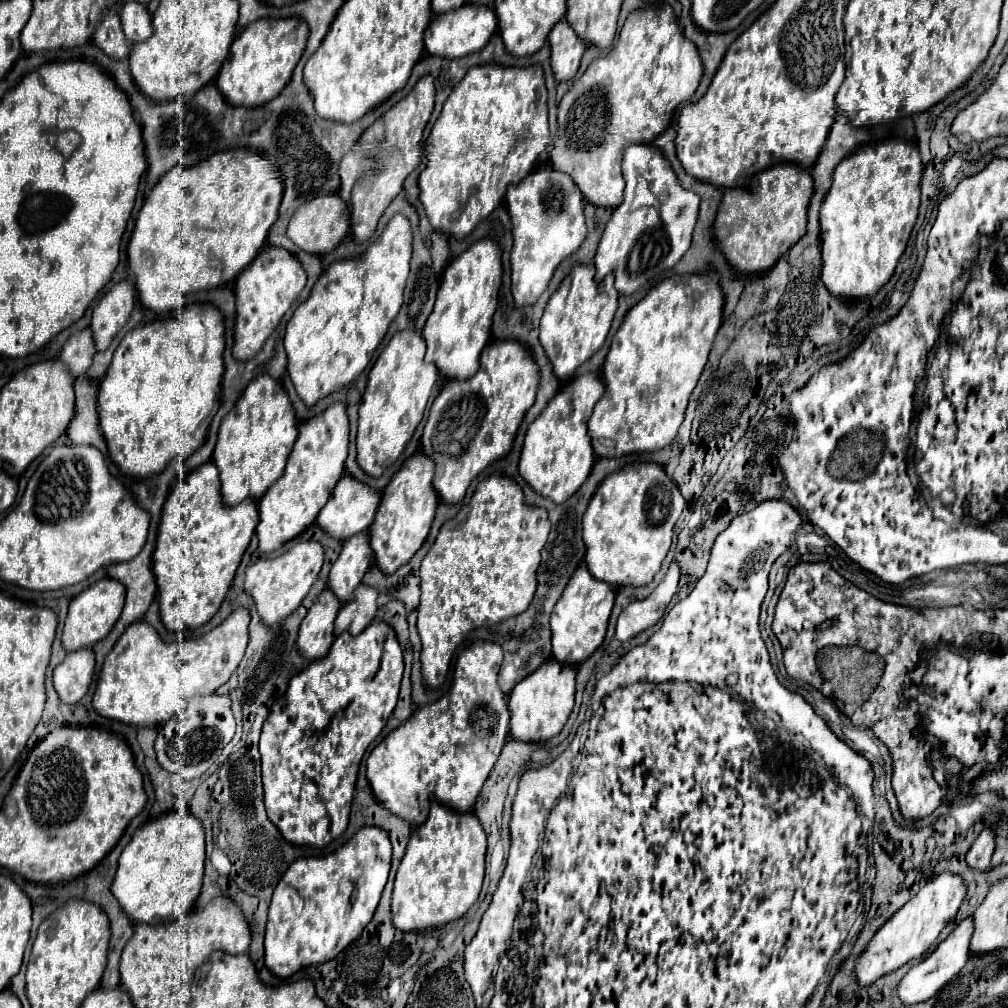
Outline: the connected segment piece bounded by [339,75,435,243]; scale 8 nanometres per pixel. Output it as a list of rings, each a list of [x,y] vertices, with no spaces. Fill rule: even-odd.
[[[425,75],[417,81],[413,91],[395,103],[385,115],[381,115],[371,127],[363,131],[355,147],[343,155],[339,165],[341,199],[345,199],[351,213],[351,235],[357,243],[367,241],[385,211],[385,207],[403,191],[403,181],[421,163],[421,139],[425,125],[429,123],[435,105],[433,75]]]

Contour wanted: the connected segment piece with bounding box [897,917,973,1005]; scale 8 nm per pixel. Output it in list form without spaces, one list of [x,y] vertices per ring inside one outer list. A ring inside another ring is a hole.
[[[967,917],[949,933],[947,939],[943,939],[937,945],[937,949],[929,957],[925,957],[917,965],[913,965],[911,971],[901,979],[901,983],[897,987],[899,999],[905,1005],[917,1005],[917,1003],[927,1001],[929,997],[933,997],[939,989],[943,989],[967,965],[967,961],[971,957],[971,951],[969,951],[969,939],[971,937],[973,937],[973,917]]]

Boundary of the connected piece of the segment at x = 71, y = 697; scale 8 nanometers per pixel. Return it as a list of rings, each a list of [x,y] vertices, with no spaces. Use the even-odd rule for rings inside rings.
[[[93,649],[67,653],[67,657],[53,671],[53,685],[63,703],[77,703],[91,685],[95,671]]]

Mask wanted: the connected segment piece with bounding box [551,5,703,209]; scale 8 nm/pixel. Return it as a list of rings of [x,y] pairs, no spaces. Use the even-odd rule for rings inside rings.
[[[663,5],[657,9],[635,9],[627,17],[613,51],[607,57],[591,61],[585,73],[563,95],[557,113],[559,131],[551,149],[553,169],[567,173],[577,183],[577,187],[581,189],[583,197],[589,203],[597,207],[613,207],[613,209],[619,207],[625,189],[625,181],[621,175],[623,145],[641,143],[645,139],[655,139],[657,135],[661,135],[667,129],[675,107],[687,103],[693,97],[701,81],[701,75],[703,75],[703,63],[699,51],[681,33],[677,19],[673,15],[673,7]],[[639,121],[647,121],[645,131],[641,131]]]

